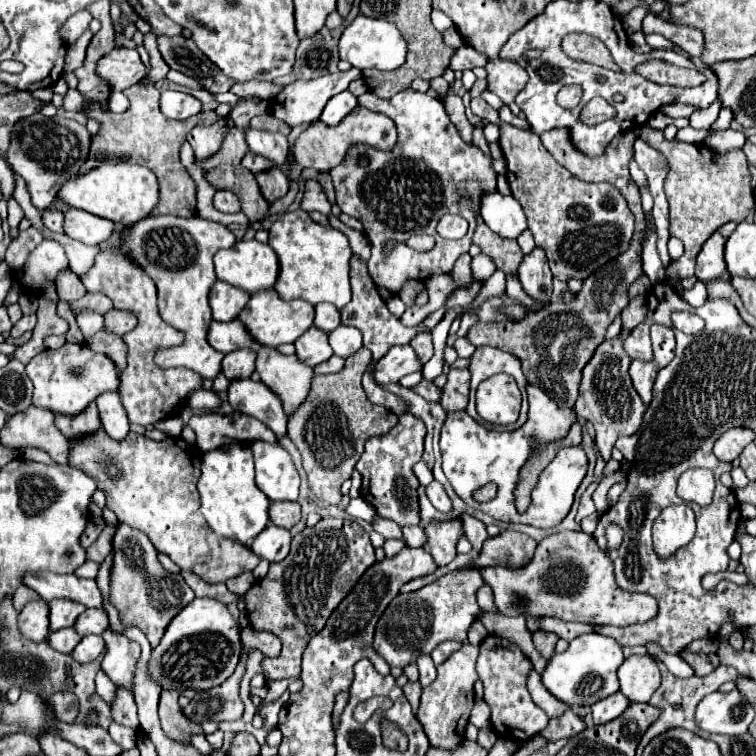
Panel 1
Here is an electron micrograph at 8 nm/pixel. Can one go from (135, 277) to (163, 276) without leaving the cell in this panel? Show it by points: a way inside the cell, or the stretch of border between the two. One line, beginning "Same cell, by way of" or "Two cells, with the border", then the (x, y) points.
Two cells, with the border (127, 251), (128, 255), (132, 255), (140, 264), (140, 267), (143, 267), (144, 271), (154, 280), (157, 287), (158, 304)

